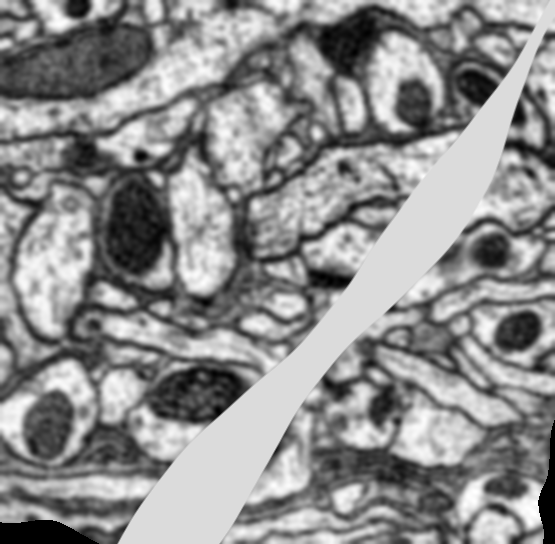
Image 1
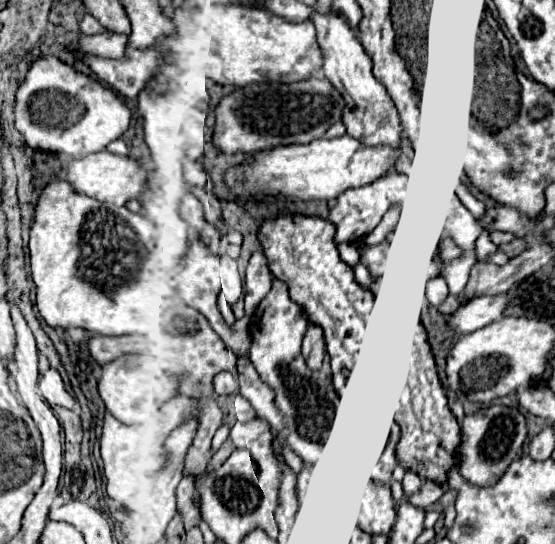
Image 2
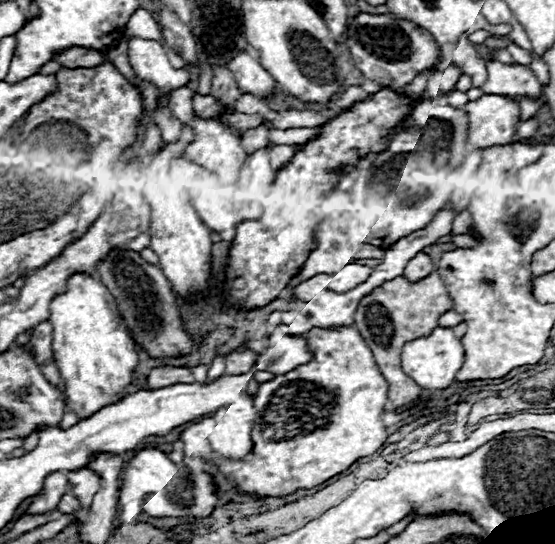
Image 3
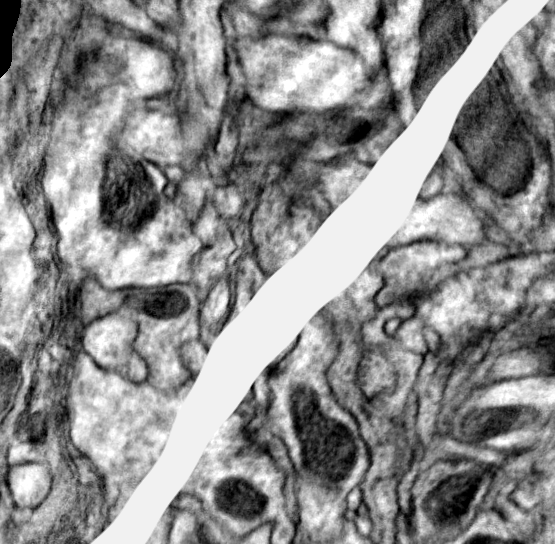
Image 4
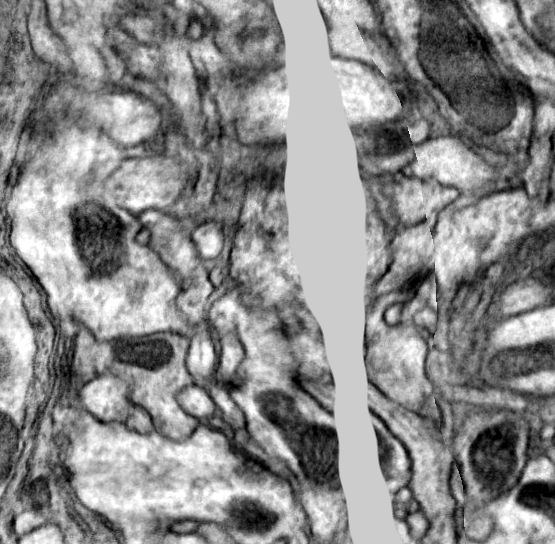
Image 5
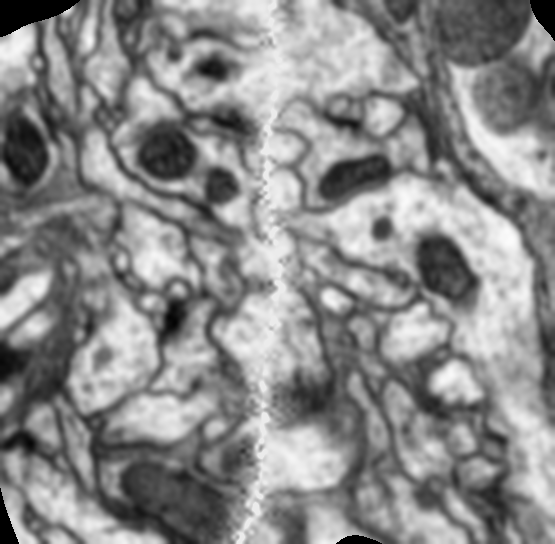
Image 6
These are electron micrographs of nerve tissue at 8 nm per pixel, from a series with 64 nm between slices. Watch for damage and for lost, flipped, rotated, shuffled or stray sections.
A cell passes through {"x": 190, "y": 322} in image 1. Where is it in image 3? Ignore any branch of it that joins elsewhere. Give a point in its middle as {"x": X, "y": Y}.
{"x": 239, "y": 362}

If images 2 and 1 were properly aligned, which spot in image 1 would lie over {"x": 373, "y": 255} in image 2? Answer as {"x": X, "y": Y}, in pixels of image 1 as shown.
{"x": 286, "y": 148}

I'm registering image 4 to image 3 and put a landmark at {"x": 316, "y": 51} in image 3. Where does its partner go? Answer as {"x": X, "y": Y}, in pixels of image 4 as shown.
{"x": 484, "y": 430}

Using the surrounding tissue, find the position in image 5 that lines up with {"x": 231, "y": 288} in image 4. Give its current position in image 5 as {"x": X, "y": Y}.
{"x": 213, "y": 333}

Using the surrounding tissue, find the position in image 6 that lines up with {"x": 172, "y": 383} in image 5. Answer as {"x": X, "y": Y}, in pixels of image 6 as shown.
{"x": 312, "y": 158}

